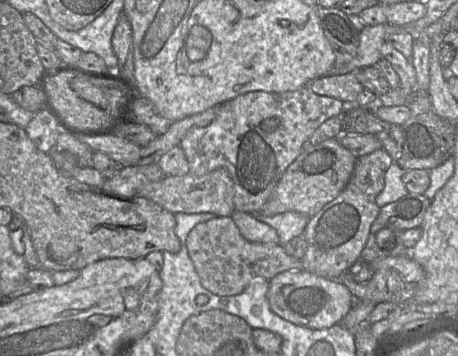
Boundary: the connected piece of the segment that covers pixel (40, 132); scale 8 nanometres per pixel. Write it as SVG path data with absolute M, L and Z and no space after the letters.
M45 108L35 113L25 131L35 146L46 154L56 147L61 132L54 117Z

